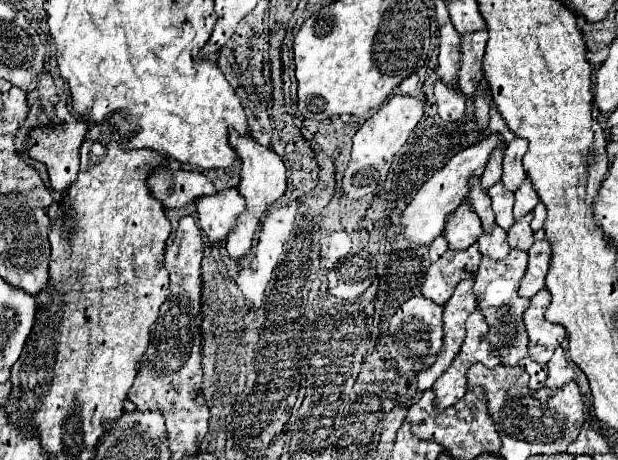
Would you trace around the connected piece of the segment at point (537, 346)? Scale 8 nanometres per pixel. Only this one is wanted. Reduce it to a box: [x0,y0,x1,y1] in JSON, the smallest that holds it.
[525,289,565,363]

